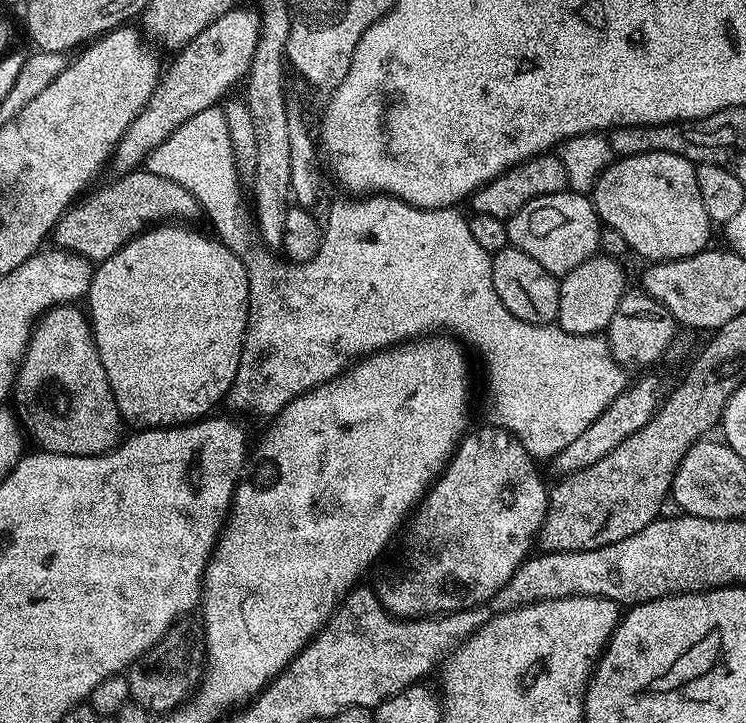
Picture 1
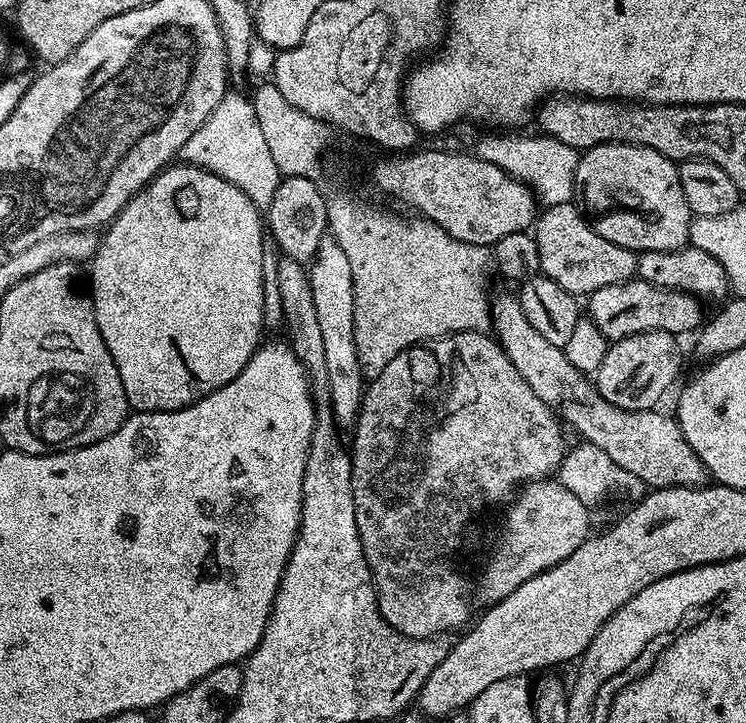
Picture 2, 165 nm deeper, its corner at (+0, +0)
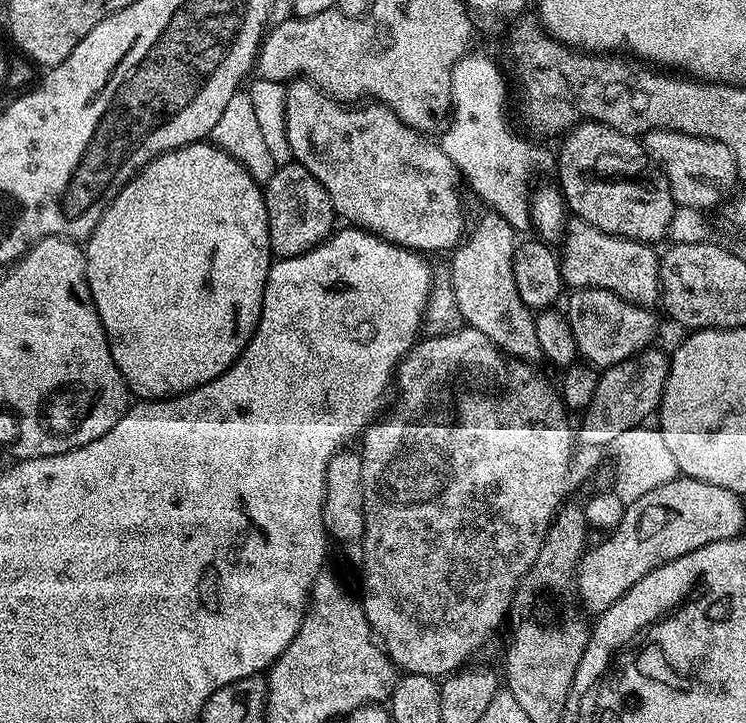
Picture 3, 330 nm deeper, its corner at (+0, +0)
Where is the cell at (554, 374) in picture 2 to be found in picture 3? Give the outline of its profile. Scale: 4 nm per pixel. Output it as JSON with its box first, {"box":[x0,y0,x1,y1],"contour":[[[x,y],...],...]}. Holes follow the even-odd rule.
{"box":[450,210,541,362],"contour":[[[488,210],[484,214],[485,216],[473,228],[471,225],[470,231],[451,253],[453,256],[450,291],[460,311],[460,319],[467,327],[486,334],[486,338],[490,338],[490,342],[497,344],[509,356],[516,356],[520,360],[529,362],[539,361],[541,354],[538,346],[536,318],[533,309],[528,308],[522,302],[522,298],[518,294],[518,286],[514,286],[514,254],[516,253],[518,234],[506,222],[506,218],[502,218],[496,212]]]}

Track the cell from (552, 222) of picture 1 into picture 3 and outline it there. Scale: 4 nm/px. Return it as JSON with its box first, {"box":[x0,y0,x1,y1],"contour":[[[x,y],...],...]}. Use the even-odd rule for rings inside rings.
{"box":[560,219,660,309],"contour":[[[569,219],[568,230],[562,241],[562,259],[560,261],[560,275],[569,289],[601,288],[618,294],[631,304],[637,304],[639,308],[651,309],[652,303],[660,300],[660,256],[657,249],[651,244],[643,244],[641,240],[628,240],[625,236],[611,236],[594,226],[590,226],[585,220]]]}

